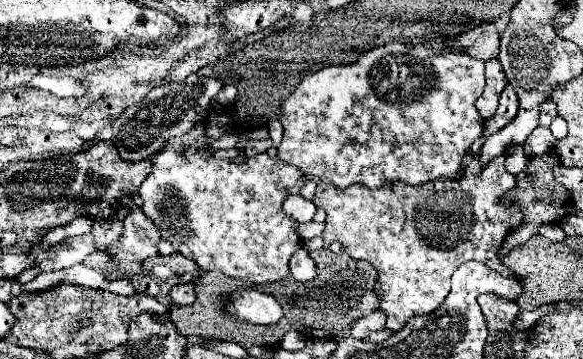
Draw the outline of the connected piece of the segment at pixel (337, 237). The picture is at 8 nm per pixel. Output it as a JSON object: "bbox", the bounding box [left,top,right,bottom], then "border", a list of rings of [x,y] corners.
{"bbox":[306,153,522,331],"border":[[[466,153],[462,157],[460,177],[444,177],[416,187],[396,181],[394,185],[384,185],[382,189],[366,189],[366,185],[350,185],[346,189],[338,189],[328,181],[318,181],[312,203],[326,211],[326,229],[322,235],[310,239],[306,249],[314,251],[328,247],[332,241],[340,241],[350,257],[370,261],[378,271],[374,285],[374,293],[380,297],[378,309],[386,313],[386,327],[390,331],[398,331],[412,315],[432,313],[446,299],[450,291],[450,277],[458,265],[474,259],[484,261],[490,269],[510,273],[496,257],[496,251],[500,249],[508,231],[522,223],[522,213],[516,205],[506,209],[500,201],[504,193],[516,185],[516,177],[506,173],[504,161],[506,157],[502,155],[494,157],[494,161],[488,161],[488,165],[482,165],[480,153]]]}

